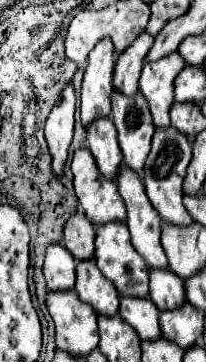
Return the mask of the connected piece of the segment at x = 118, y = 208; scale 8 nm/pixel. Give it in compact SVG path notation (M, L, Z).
M75 150L71 170L75 176L75 194L85 216L99 226L109 222L125 224L125 202L121 200L115 182L109 182L101 176L89 150Z

